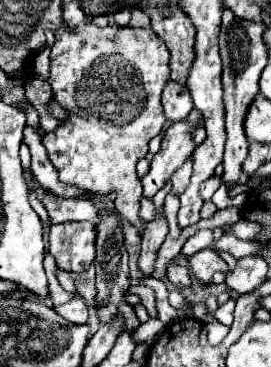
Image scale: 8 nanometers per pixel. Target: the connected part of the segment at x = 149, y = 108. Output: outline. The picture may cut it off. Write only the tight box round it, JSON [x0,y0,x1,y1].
[43,16,169,228]

